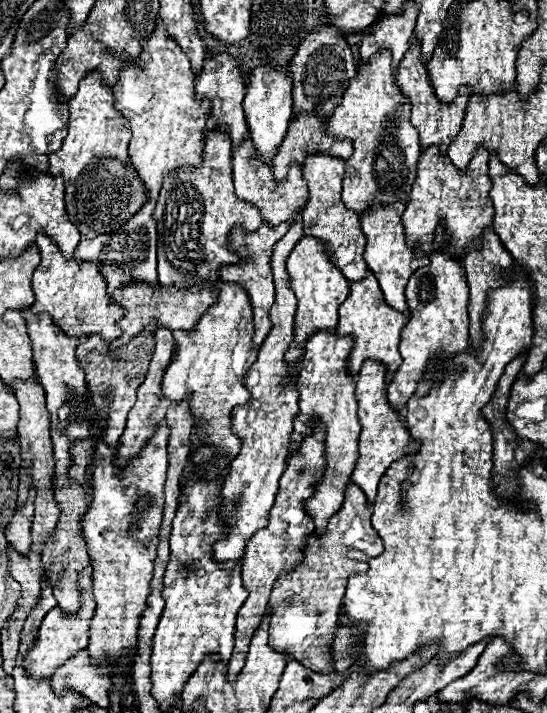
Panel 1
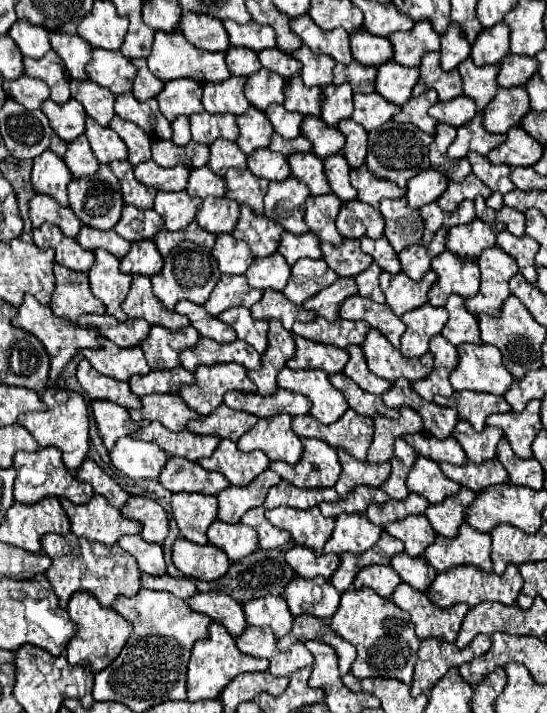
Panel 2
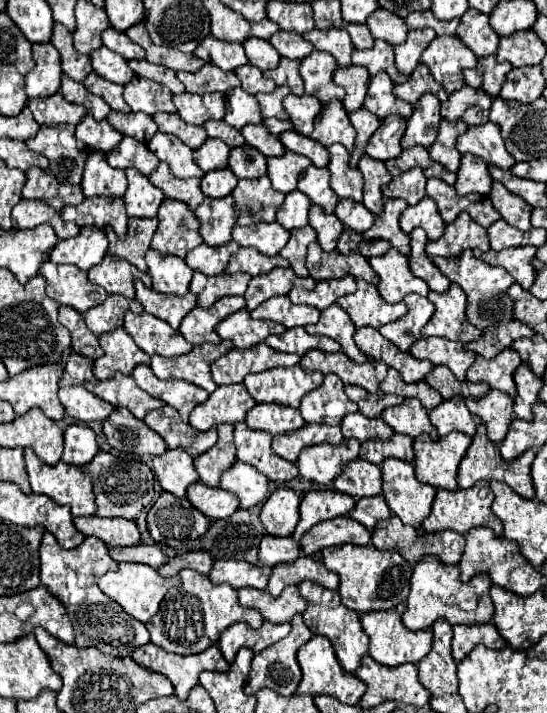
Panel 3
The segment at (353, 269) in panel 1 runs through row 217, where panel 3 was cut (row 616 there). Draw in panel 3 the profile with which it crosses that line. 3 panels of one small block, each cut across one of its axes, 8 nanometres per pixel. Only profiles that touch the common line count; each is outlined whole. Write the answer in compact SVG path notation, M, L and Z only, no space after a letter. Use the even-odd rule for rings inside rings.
M310 580L302 582L298 588L300 588L300 596L308 604L306 612L302 614L304 624L312 630L312 634L324 636L330 640L342 670L352 674L356 670L356 666L362 664L362 656L368 654L368 636L364 634L364 630L360 626L360 616L356 612L344 608L344 604L340 602L340 594L336 590L326 590L320 584L310 582Z

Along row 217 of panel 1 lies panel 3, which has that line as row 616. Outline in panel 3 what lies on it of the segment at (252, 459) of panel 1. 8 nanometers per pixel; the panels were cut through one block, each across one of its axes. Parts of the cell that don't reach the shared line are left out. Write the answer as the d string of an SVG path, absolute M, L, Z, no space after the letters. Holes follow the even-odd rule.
M296 614L292 618L292 632L284 640L268 646L264 652L260 652L260 654L254 656L252 670L250 670L248 682L244 686L244 692L256 694L260 688L272 688L274 692L278 692L282 696L292 696L294 690L296 690L296 686L298 686L298 682L300 682L300 678L302 678L302 672L300 672L300 666L298 666L298 660L296 660L296 652L310 638L312 638L312 632L308 632L308 628L304 626L302 616Z

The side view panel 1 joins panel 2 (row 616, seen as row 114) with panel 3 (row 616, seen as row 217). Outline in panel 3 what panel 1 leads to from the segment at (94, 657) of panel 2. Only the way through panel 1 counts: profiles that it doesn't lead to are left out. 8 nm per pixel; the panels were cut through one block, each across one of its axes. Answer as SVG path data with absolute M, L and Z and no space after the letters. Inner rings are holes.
M46 532L40 544L40 562L42 586L46 586L54 598L62 600L64 608L68 610L76 634L76 646L100 648L110 656L132 656L138 646L150 642L146 624L132 620L132 616L128 616L120 604L104 596L104 592L98 588L100 576L118 568L118 564L108 556L108 546L102 540L90 536L78 548L64 550L56 538Z

